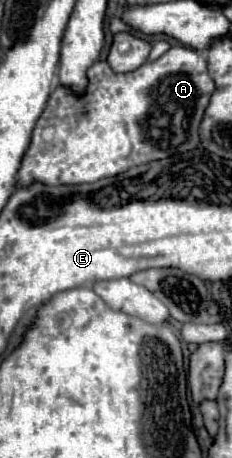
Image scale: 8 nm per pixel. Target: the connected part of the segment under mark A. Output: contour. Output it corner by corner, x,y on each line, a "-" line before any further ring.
175,46
155,62
145,62
143,66
127,74
115,74
113,70
109,70
109,64
105,60
99,60
87,70
87,78
89,84
79,96
67,86
57,86
51,92
47,108
33,128
29,148
23,154
17,186
27,188
33,182
43,182
49,186
89,184
101,178
119,176
133,166
163,160
197,148
199,124
215,90
215,84
207,72
207,62
199,56
199,52

